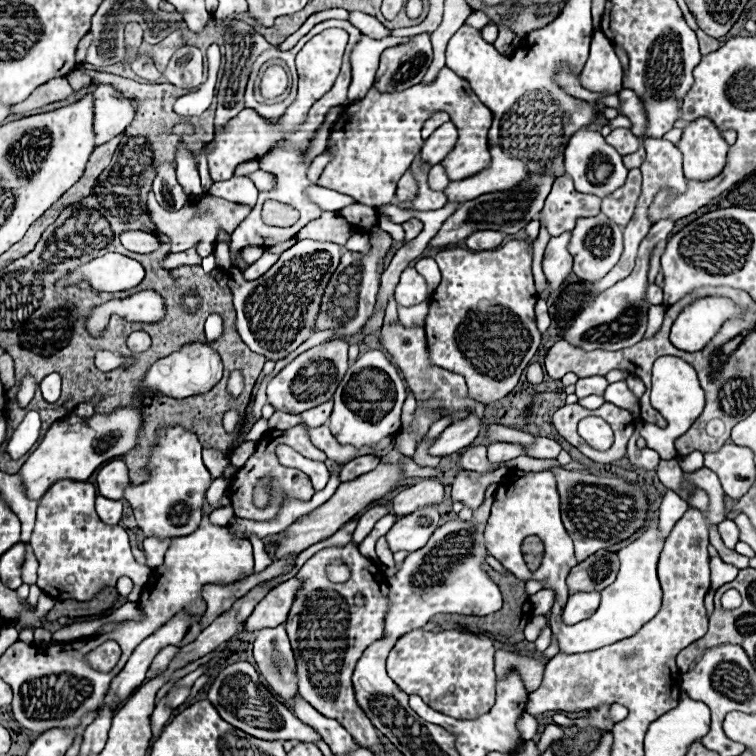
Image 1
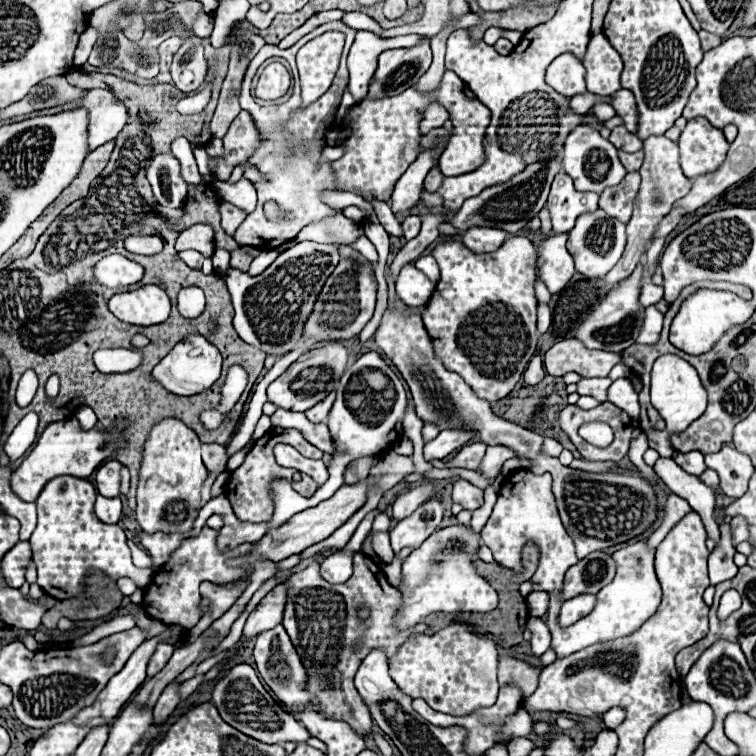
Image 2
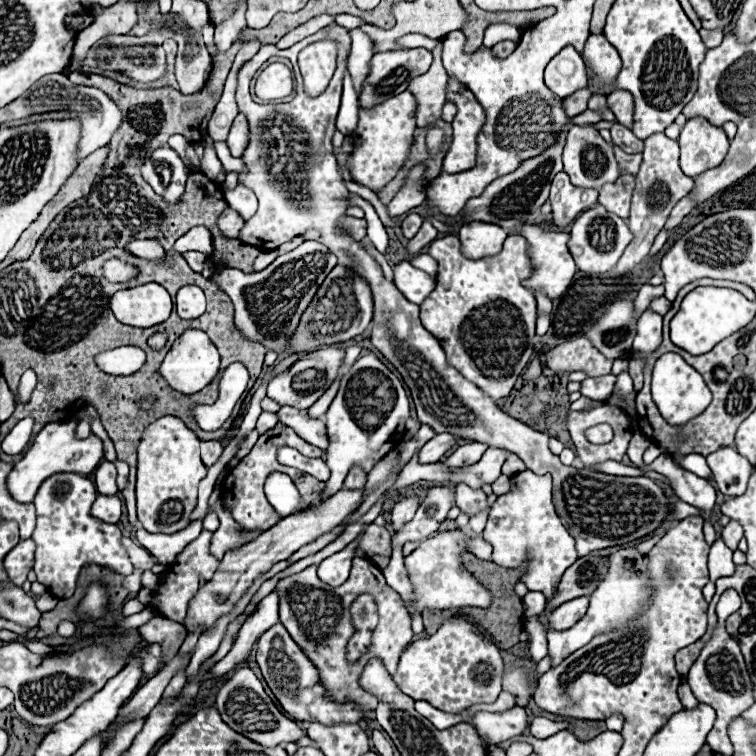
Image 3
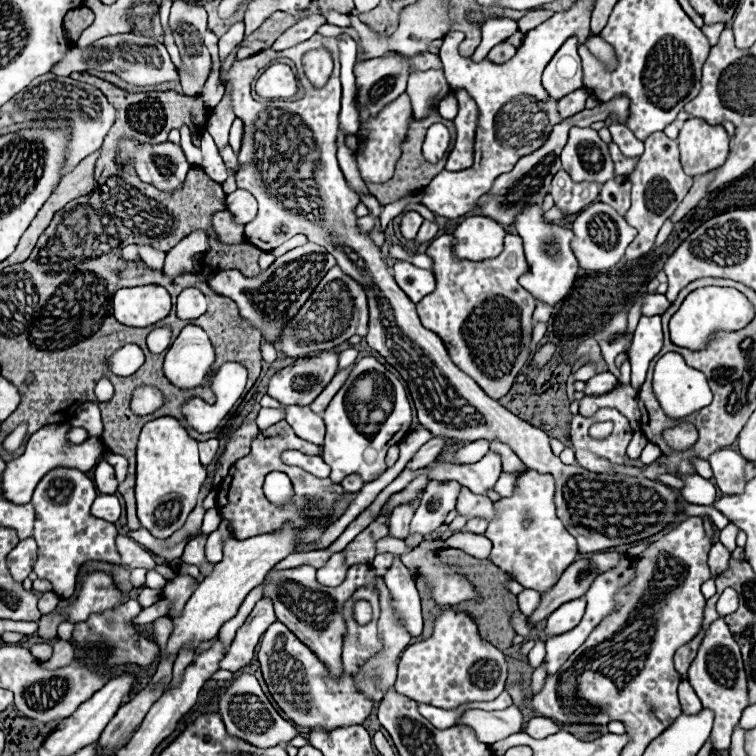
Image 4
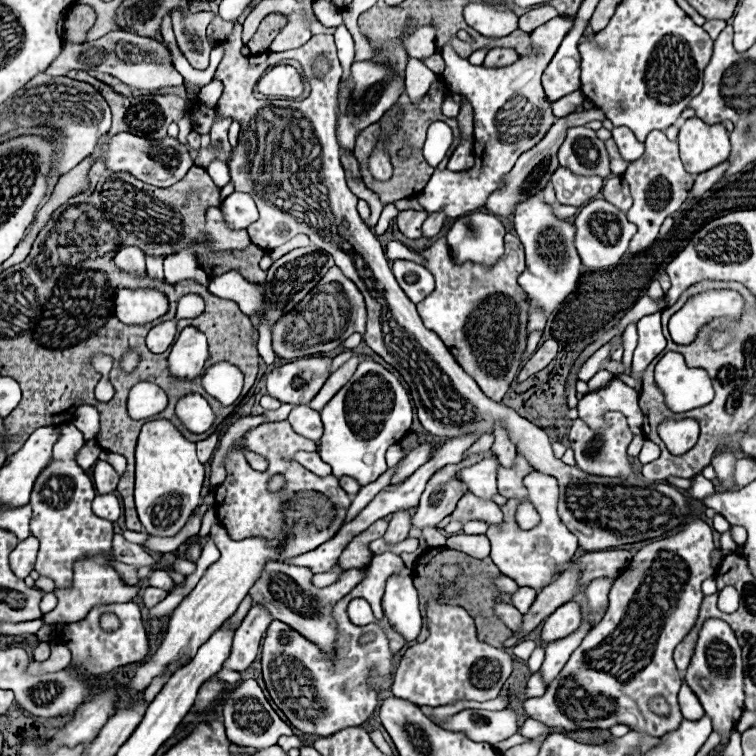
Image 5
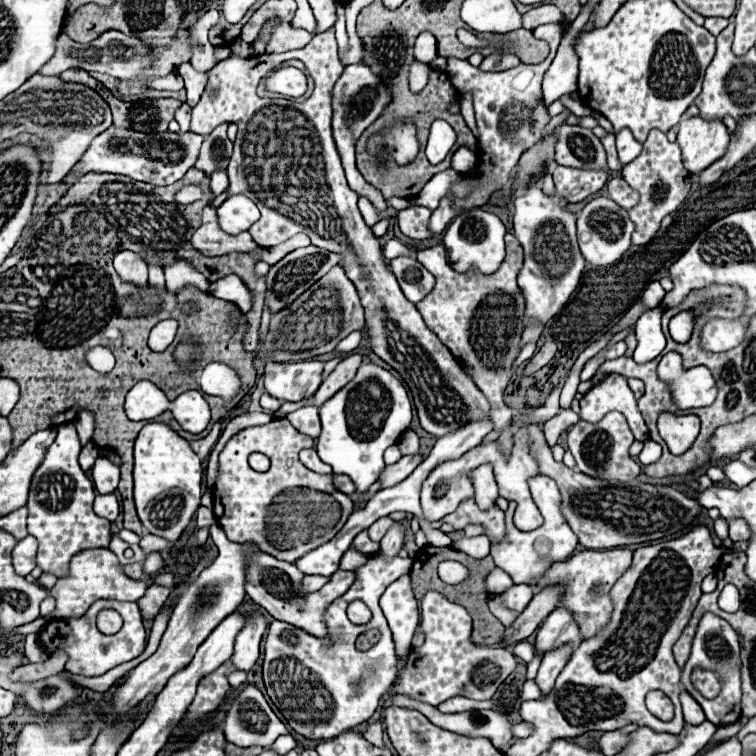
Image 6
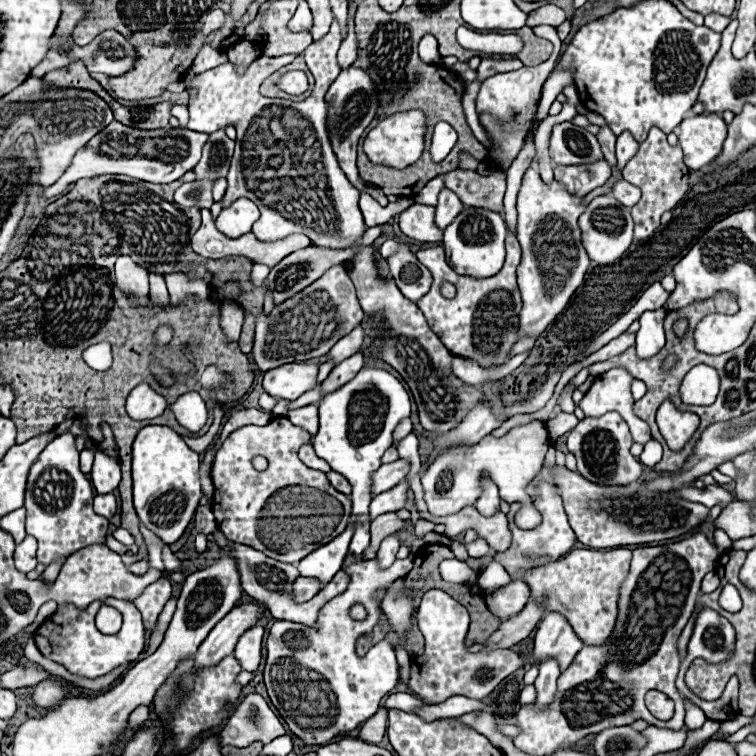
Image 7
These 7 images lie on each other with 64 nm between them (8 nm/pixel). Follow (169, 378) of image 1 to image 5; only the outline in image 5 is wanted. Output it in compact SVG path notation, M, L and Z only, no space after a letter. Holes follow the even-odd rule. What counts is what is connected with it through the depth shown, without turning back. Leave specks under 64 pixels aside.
M184 328L170 348L168 368L178 380L196 380L204 374L204 364L210 358L208 340L198 328Z

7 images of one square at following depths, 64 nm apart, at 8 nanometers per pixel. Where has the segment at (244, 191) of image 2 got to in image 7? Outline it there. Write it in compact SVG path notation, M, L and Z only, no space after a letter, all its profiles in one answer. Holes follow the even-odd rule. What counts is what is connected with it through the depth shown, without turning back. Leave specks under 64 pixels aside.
M238 198L230 206L222 208L216 218L216 226L228 238L238 238L252 230L252 224L260 218L256 204L248 198Z

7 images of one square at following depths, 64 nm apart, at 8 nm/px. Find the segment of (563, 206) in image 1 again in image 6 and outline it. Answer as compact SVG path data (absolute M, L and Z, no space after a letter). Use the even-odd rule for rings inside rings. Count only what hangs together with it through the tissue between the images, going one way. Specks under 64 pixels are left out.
M558 166L554 170L554 184L560 198L568 202L582 202L596 194L608 182L608 172L580 172L576 168Z

